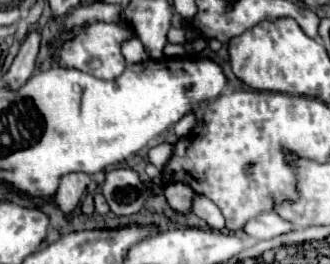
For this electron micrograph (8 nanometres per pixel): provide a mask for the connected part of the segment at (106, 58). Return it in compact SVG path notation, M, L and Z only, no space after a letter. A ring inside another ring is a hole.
M97 21L93 25L87 25L87 29L83 27L81 31L77 31L73 39L65 41L53 53L53 61L59 67L79 69L79 71L85 71L85 73L89 73L93 77L99 77L99 79L115 79L125 69L125 59L123 59L123 53L121 53L121 45L125 41L129 41L131 37L133 37L133 33L131 33L129 25L123 23L123 21L119 21L119 23Z

